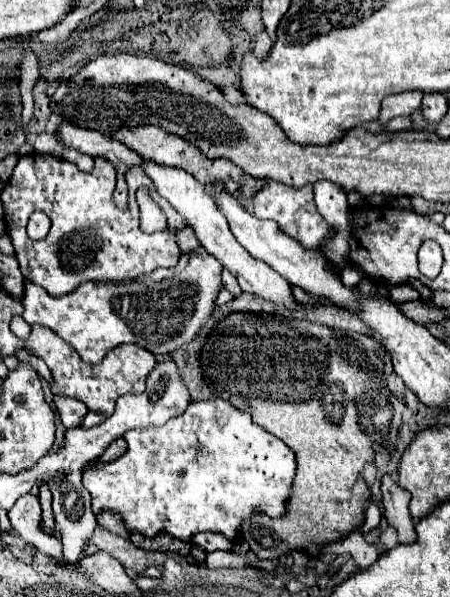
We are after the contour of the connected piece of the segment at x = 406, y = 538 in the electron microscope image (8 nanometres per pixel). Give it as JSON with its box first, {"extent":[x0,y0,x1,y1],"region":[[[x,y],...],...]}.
{"extent":[382,475,416,545],"region":[[[390,475],[382,477],[382,503],[384,503],[384,517],[388,519],[388,525],[392,525],[398,531],[398,543],[410,545],[416,541],[414,521],[408,511],[410,493],[402,489]]]}

